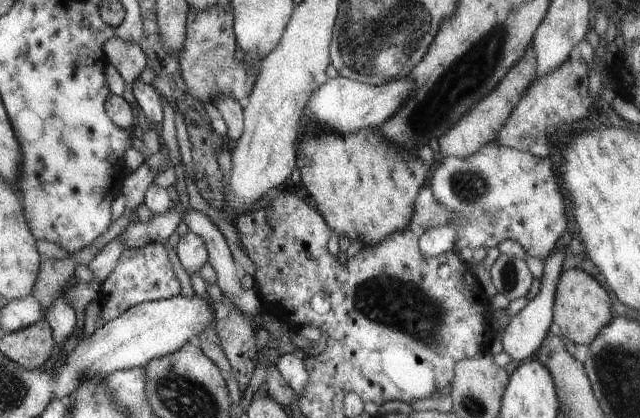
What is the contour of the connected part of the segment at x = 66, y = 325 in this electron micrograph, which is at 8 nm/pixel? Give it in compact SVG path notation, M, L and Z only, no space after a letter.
M63 294L57 296L46 311L45 319L54 328L54 338L57 345L61 345L61 351L65 341L69 339L77 325L75 320L75 309L69 304Z

